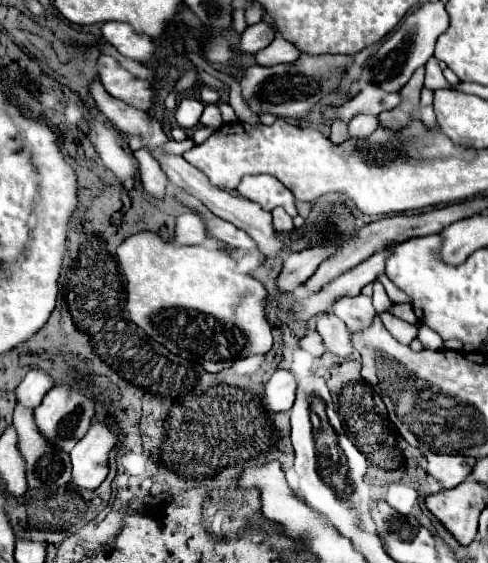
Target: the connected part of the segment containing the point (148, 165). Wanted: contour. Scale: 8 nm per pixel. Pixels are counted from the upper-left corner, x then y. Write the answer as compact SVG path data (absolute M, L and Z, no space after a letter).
M138 149L134 157L138 161L138 177L140 177L142 189L154 199L164 199L168 177L164 177L164 171L160 169L160 165L156 165L156 159L146 149Z

